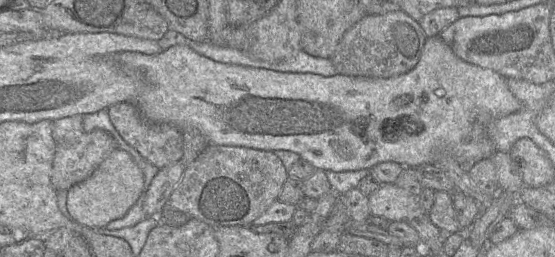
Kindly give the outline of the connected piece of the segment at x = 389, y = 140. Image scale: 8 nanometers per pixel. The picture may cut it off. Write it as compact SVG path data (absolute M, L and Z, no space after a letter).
M439 35L428 37L422 54L416 66L407 73L390 78L373 78L360 76L346 76L336 74L324 77L312 73L278 72L262 68L251 68L241 65L231 65L215 62L202 56L186 45L175 45L154 55L140 52L121 52L113 55L112 59L127 73L141 80L141 92L135 102L141 113L151 122L167 123L180 129L190 127L198 129L207 139L209 145L240 146L265 151L289 150L296 152L301 158L309 161L315 169L331 170L334 172L371 169L381 162L396 162L404 167L418 167L423 164L434 163L442 153L452 155L462 166L469 168L485 158L491 158L495 152L490 139L490 126L498 118L509 115L520 109L518 99L510 91L505 77L491 69L470 64L460 59Z

